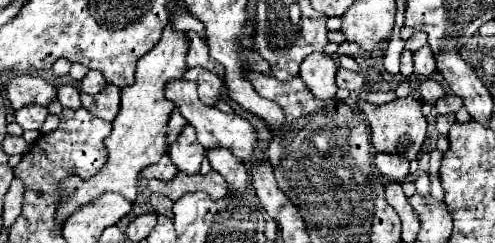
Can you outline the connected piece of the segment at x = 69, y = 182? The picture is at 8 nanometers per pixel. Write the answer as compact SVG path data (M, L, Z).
M172 23L164 27L162 39L138 59L136 65L136 83L132 87L124 87L120 91L120 111L116 119L112 121L112 133L106 137L106 149L108 149L108 161L106 165L90 179L82 179L78 175L68 175L58 185L58 209L54 213L56 223L64 223L76 209L82 205L94 203L104 193L120 193L124 195L132 205L136 203L136 187L138 187L138 175L144 167L160 161L160 157L166 153L166 125L170 119L170 113L176 109L172 101L164 97L168 81L182 79L186 71L186 53L190 47L190 39L186 31L172 29Z

